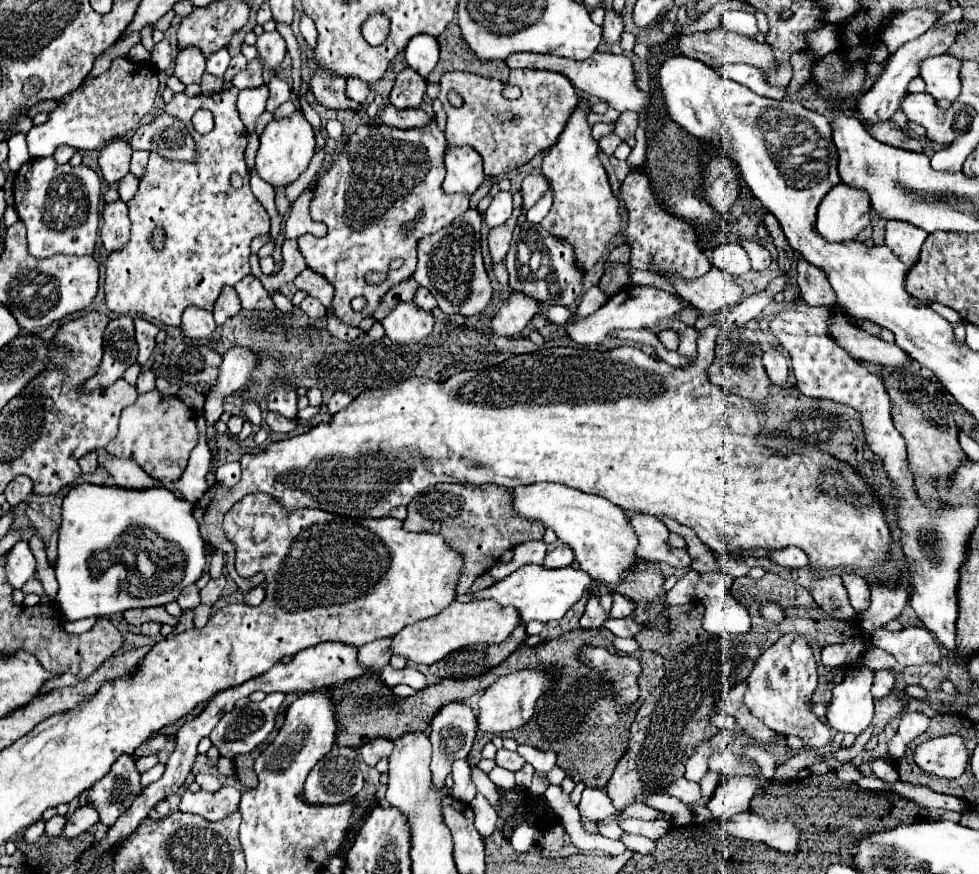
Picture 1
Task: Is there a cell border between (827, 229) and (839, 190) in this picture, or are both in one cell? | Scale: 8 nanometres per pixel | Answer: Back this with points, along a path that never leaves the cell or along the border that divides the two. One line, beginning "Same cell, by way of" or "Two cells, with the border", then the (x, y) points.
Same cell, by way of (833, 210)

